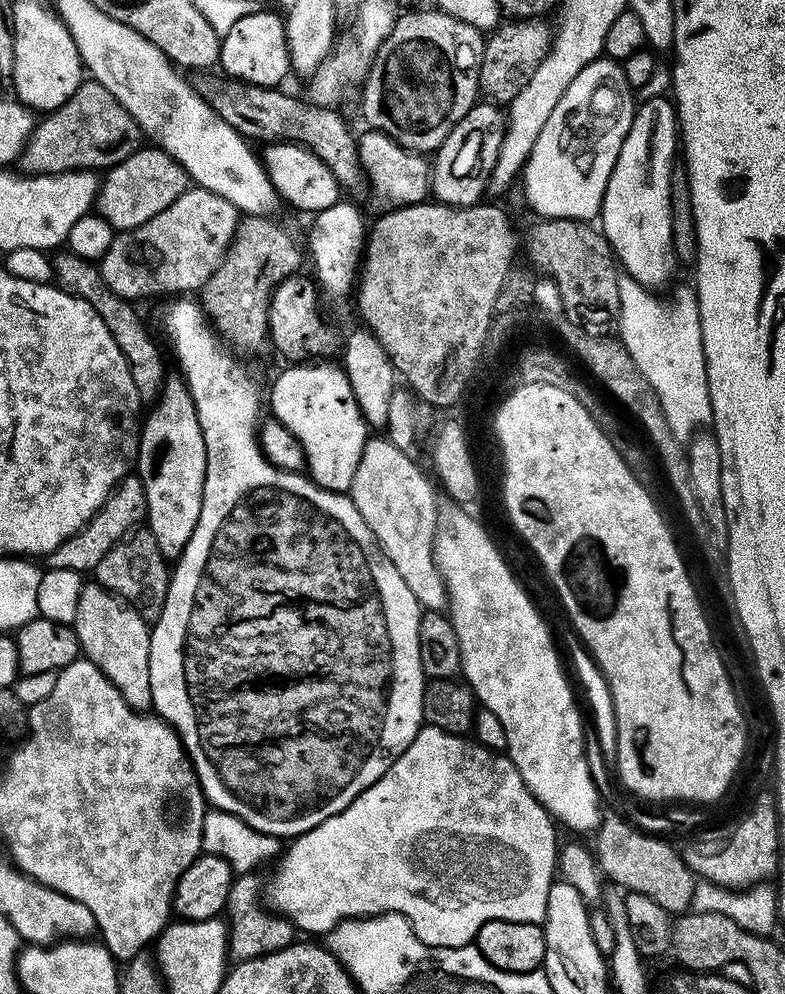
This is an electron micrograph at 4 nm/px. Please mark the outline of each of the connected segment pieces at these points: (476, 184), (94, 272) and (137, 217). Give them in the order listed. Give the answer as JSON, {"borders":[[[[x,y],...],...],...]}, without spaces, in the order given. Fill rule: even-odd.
{"borders":[[[[477,102],[471,110],[450,130],[430,160],[432,169],[431,195],[441,204],[452,208],[470,208],[485,199],[484,191],[490,188],[494,162],[502,150],[506,116],[491,102]],[[436,195],[436,196],[435,196]]],[[[60,250],[51,257],[52,275],[55,283],[66,294],[82,298],[94,306],[98,318],[106,322],[106,330],[110,330],[110,335],[114,337],[114,342],[118,342],[118,350],[126,358],[130,366],[130,374],[134,378],[134,386],[138,386],[138,394],[141,401],[152,402],[159,397],[160,389],[164,387],[166,371],[164,372],[164,360],[160,357],[159,348],[148,337],[148,328],[144,325],[142,317],[136,313],[137,305],[130,300],[123,300],[102,278],[99,267],[93,261],[83,260],[81,256],[75,256],[73,252]]],[[[144,146],[103,173],[98,189],[98,212],[113,229],[131,230],[166,210],[189,186],[188,173],[173,156],[161,148]]]]}

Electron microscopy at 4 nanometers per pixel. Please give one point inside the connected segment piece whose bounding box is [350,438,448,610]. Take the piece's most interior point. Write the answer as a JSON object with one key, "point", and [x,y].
{"point":[394,496]}

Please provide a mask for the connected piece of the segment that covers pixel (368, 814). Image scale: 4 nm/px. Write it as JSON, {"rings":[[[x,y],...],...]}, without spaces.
{"rings":[[[431,726],[421,727],[420,733],[414,738],[414,742],[410,742],[408,749],[391,764],[386,770],[386,774],[382,778],[378,778],[378,782],[374,782],[362,794],[358,794],[358,798],[354,798],[354,802],[350,802],[350,806],[346,806],[346,810],[342,810],[338,814],[334,814],[330,818],[326,818],[326,822],[322,822],[318,826],[314,826],[310,831],[304,832],[291,841],[292,844],[287,845],[286,851],[283,853],[280,865],[276,868],[276,873],[272,876],[272,881],[267,881],[266,896],[272,899],[271,907],[275,909],[279,915],[287,916],[301,933],[304,932],[321,932],[327,934],[332,929],[337,928],[344,920],[353,918],[363,918],[366,916],[379,916],[382,912],[397,912],[407,918],[412,924],[412,929],[416,931],[416,937],[424,944],[429,944],[431,948],[461,948],[467,944],[472,944],[476,939],[478,930],[486,922],[491,920],[509,920],[510,922],[526,922],[527,924],[543,925],[544,915],[546,914],[546,906],[548,905],[548,895],[550,894],[550,886],[558,872],[558,843],[556,844],[556,828],[548,811],[532,797],[532,792],[526,786],[526,782],[522,782],[522,774],[518,774],[518,770],[514,766],[514,762],[508,759],[507,755],[494,752],[490,748],[485,748],[483,744],[476,743],[475,739],[465,738],[464,736],[449,736],[448,733],[438,730]]]}

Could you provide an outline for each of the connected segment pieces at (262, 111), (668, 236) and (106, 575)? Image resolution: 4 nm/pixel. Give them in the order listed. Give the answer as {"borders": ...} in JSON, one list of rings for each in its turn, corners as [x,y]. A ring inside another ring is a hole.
{"borders":[[[[227,79],[204,80],[198,84],[198,91],[207,100],[220,117],[229,124],[235,132],[249,141],[266,140],[277,141],[286,132],[292,132],[291,139],[297,144],[304,145],[315,156],[322,158],[326,166],[334,174],[341,189],[348,190],[356,183],[361,183],[362,169],[360,155],[356,149],[357,137],[352,136],[348,124],[328,106],[313,106],[311,103],[300,104],[292,96],[287,96],[280,88],[259,88],[253,84],[239,82],[229,83]],[[221,80],[221,81],[220,81]],[[228,84],[229,85],[228,85]]],[[[655,96],[643,101],[637,107],[636,116],[632,119],[630,130],[622,142],[622,150],[618,150],[618,162],[614,162],[610,182],[604,191],[604,201],[600,203],[598,224],[601,224],[599,227],[612,248],[613,257],[627,275],[649,290],[660,290],[660,287],[671,278],[672,271],[678,268],[676,254],[672,251],[672,206],[670,203],[674,196],[672,166],[677,156],[678,117],[673,101],[664,96]]],[[[144,526],[137,527],[131,534],[118,541],[94,570],[95,583],[101,584],[109,592],[116,593],[125,604],[129,604],[149,622],[155,622],[166,606],[169,579],[169,561],[158,550],[154,534]]]]}

